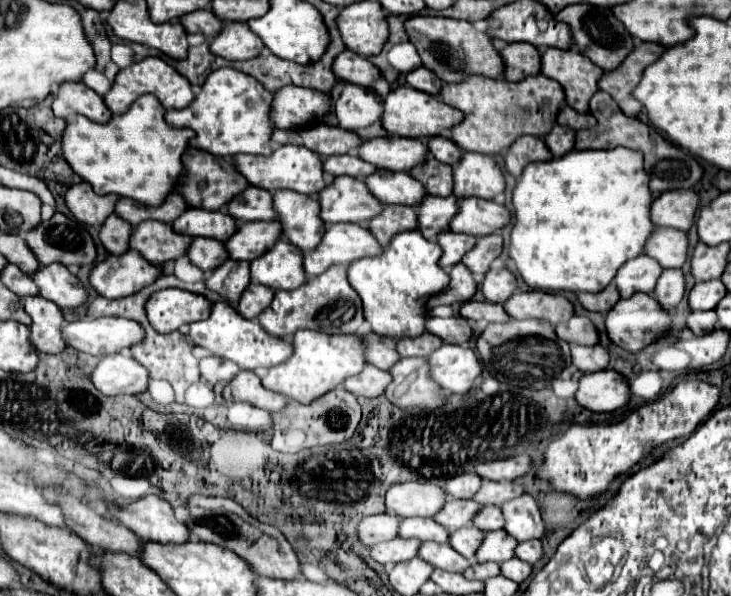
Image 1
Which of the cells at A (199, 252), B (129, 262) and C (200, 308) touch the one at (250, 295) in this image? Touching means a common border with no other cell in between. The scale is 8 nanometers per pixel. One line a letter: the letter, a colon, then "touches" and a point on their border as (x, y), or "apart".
A: apart
B: apart
C: apart

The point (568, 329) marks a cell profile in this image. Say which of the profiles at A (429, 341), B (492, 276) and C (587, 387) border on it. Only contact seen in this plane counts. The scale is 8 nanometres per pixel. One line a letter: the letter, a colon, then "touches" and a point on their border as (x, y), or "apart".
A: apart
B: apart
C: apart

